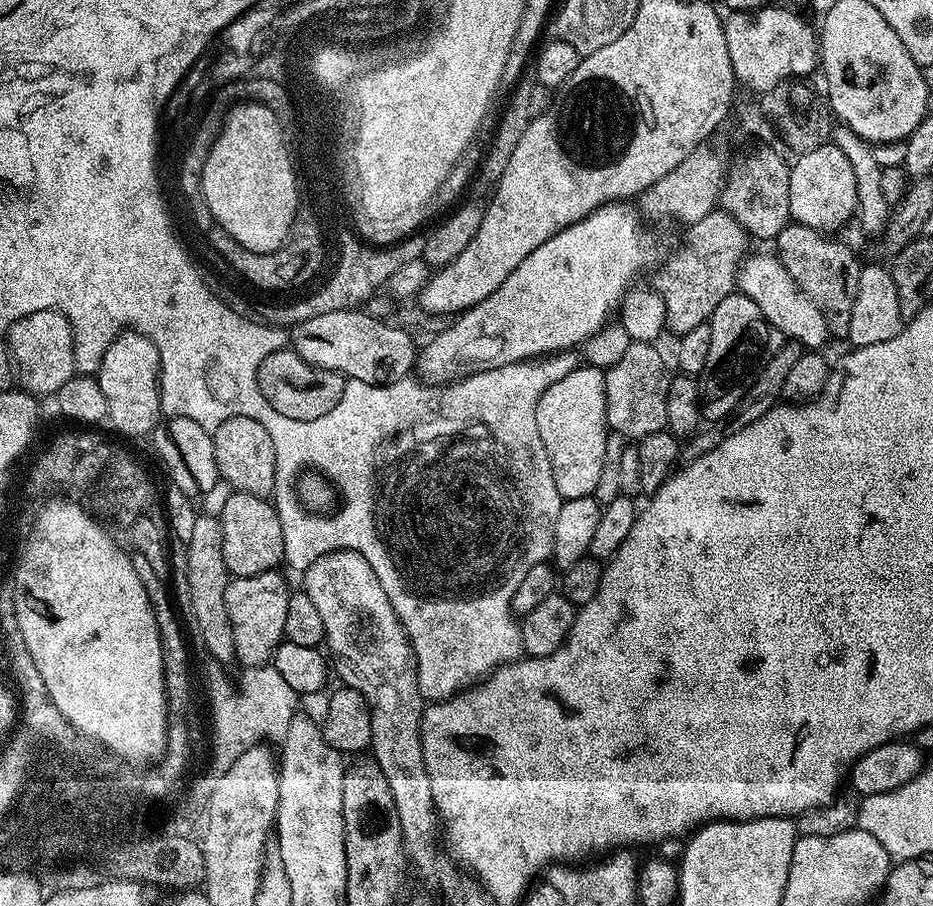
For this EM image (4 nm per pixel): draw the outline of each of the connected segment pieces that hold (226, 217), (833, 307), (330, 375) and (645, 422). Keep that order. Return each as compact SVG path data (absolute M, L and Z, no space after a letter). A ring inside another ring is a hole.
M237 102L227 109L220 133L209 150L201 178L201 192L215 223L226 230L230 238L246 246L246 250L255 252L276 252L284 245L296 210L295 202L290 199L289 175L284 167L280 140L274 134L274 114L272 111L264 113L266 107L265 103Z
M791 222L785 226L781 233L774 239L775 255L780 257L782 266L791 276L795 276L800 283L802 291L808 295L810 302L822 310L822 318L826 318L826 326L833 337L847 337L850 330L850 310L854 310L854 298L858 294L858 278L860 277L861 261L856 261L856 256L844 244L839 244L836 238L823 232L815 232L810 226Z
M277 350L270 353L258 366L258 386L274 406L278 414L295 420L319 418L330 414L342 396L345 377L328 369L320 369L317 364L306 362L294 350Z
M632 342L626 354L604 372L608 427L632 442L639 442L655 432L663 432L668 426L666 394L670 371L664 365L663 354L656 347L655 343Z

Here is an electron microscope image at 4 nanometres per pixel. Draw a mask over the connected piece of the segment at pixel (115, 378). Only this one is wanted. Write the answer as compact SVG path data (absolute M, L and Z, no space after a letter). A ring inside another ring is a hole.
M124 330L99 357L98 364L98 381L108 407L107 423L112 423L124 436L147 437L162 419L158 346L141 332Z

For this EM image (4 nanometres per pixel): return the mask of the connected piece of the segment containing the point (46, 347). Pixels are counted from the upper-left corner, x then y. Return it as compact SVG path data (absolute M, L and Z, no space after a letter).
M47 308L15 320L8 326L6 343L12 354L19 387L37 398L55 397L59 388L77 375L76 333L72 330L72 323L56 308Z

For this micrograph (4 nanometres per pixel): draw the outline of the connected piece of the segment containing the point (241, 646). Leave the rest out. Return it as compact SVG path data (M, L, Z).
M273 570L253 576L237 576L229 579L226 586L226 610L230 614L230 626L234 630L236 660L242 662L244 668L267 665L278 645L285 639L290 587L288 588L282 573L283 571Z

